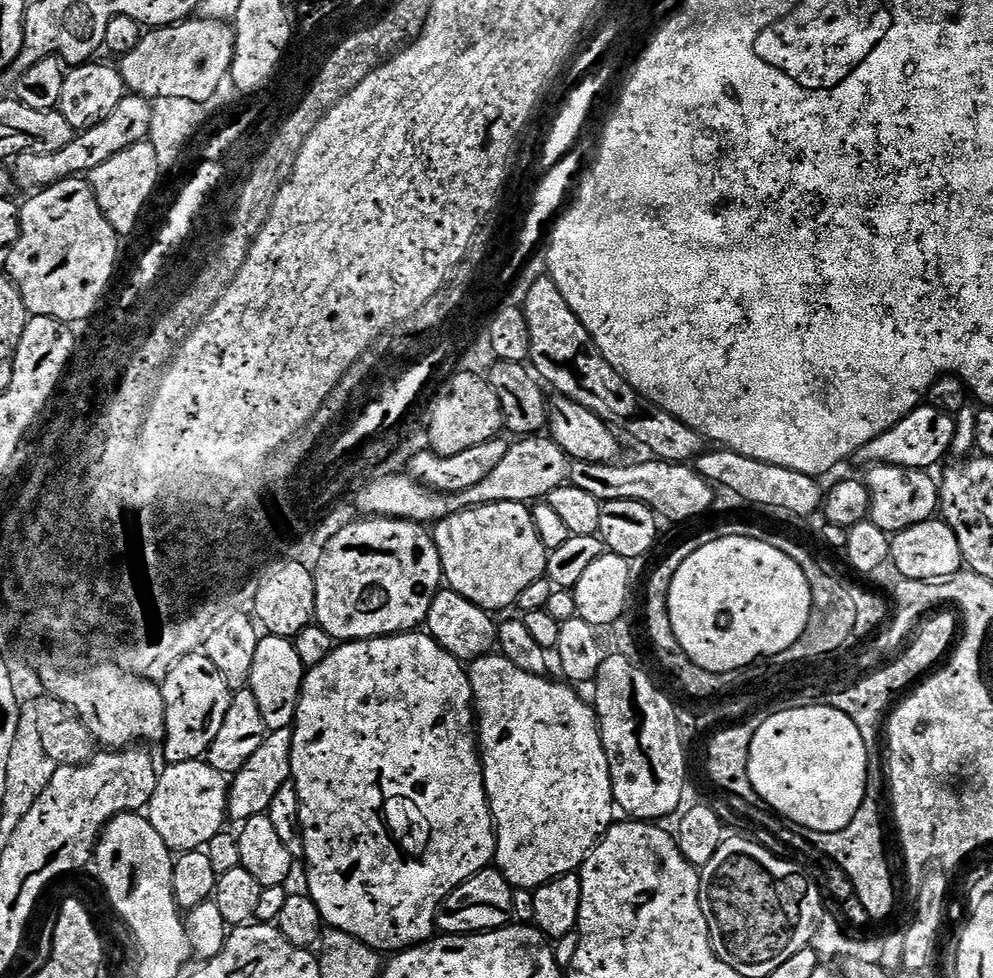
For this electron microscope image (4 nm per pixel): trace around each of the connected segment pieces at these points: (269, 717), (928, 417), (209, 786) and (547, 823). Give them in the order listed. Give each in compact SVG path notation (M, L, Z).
M261 635L247 687L251 688L254 698L258 698L258 708L262 710L262 718L269 732L291 728L296 723L296 711L300 691L304 688L305 671L304 662L298 656L296 645L289 637Z
M927 406L914 409L909 416L902 418L886 434L874 438L874 442L866 442L862 450L855 454L855 463L871 466L873 464L889 464L903 468L918 468L921 470L935 469L935 464L945 455L951 453L954 442L956 417L946 414L942 410L934 410Z
M204 758L168 764L165 769L157 775L154 794L146 809L147 818L173 853L203 849L214 834L225 831L224 820L229 819L229 777L214 770L214 766L210 766Z
M503 654L479 656L471 661L470 675L472 677L472 699L475 711L478 713L478 747L482 753L484 766L484 789L488 795L488 807L492 809L492 823L496 829L495 867L503 872L506 879L516 890L535 890L559 876L576 872L584 864L584 860L592 852L592 847L601 840L614 823L618 809L612 793L610 766L606 758L606 750L602 746L600 725L591 703L588 704L579 696L575 687L567 683L555 684L548 676L535 676L510 662Z

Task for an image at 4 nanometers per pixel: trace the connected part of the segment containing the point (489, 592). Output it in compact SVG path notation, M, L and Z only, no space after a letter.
M498 502L468 508L439 521L434 535L447 587L493 614L499 613L499 608L513 607L522 590L548 570L549 549L538 538L532 508L527 504Z

